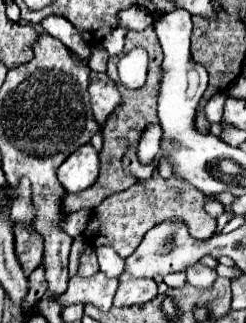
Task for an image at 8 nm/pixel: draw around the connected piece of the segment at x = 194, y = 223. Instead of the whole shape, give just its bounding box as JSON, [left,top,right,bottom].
[84,171,216,257]

